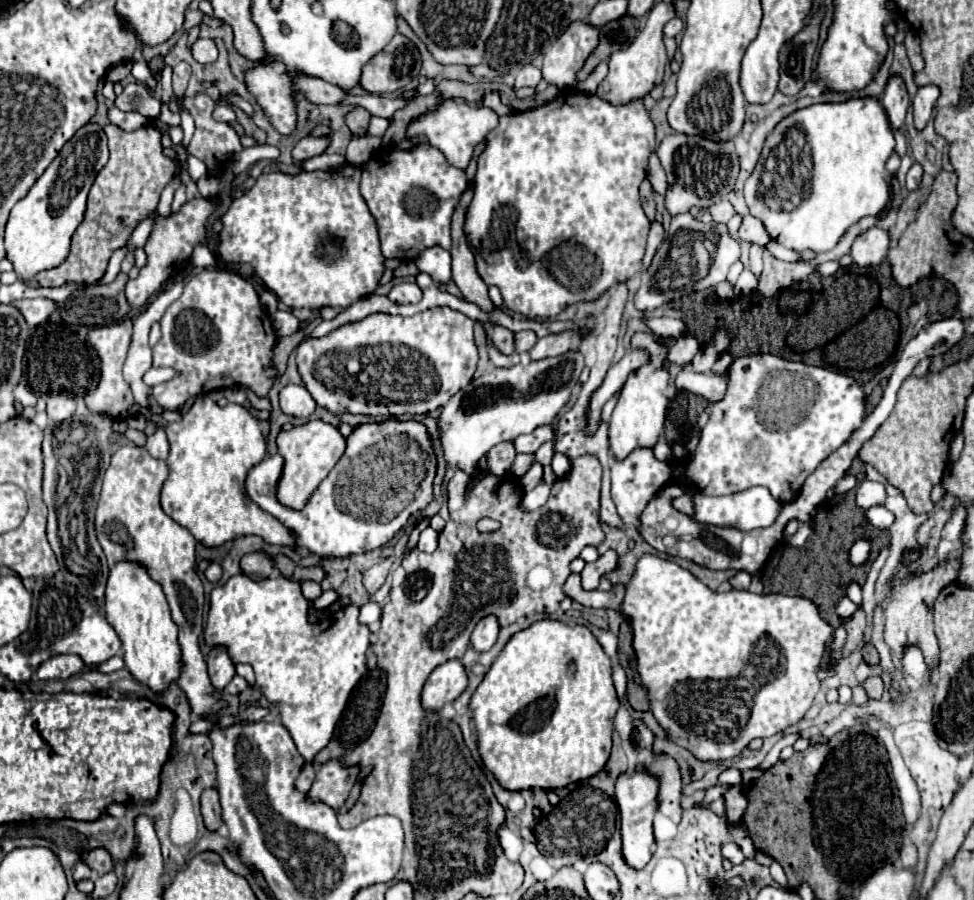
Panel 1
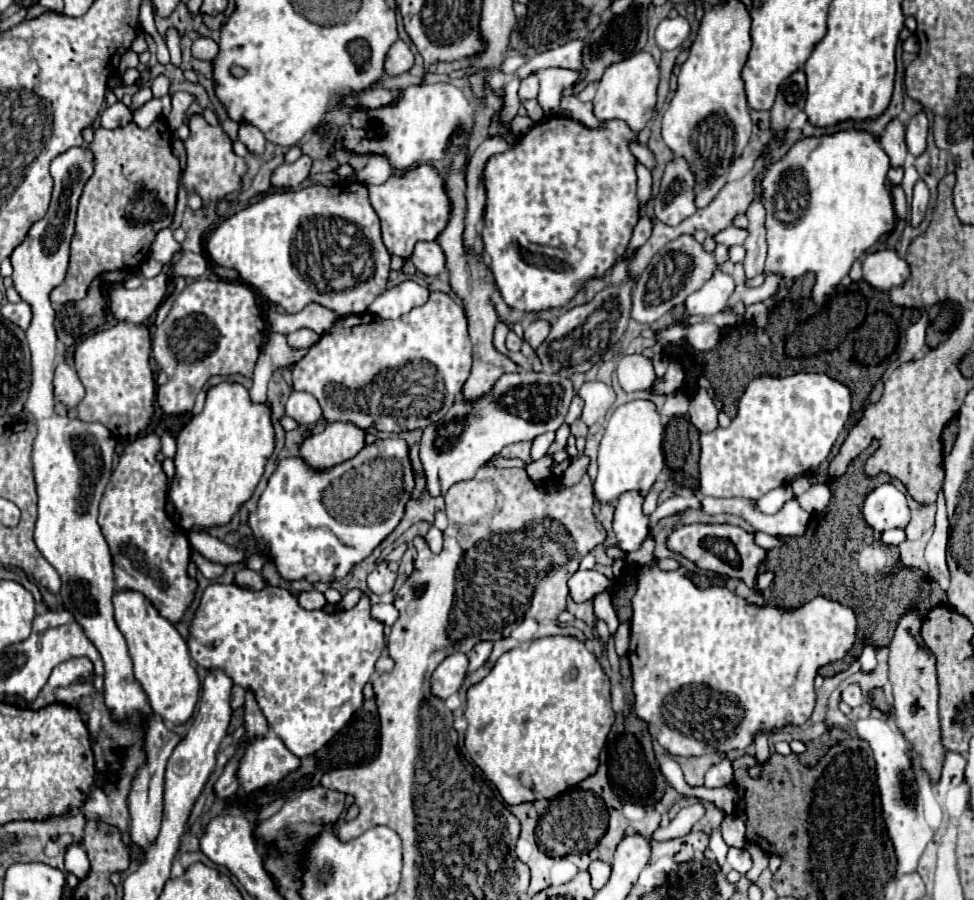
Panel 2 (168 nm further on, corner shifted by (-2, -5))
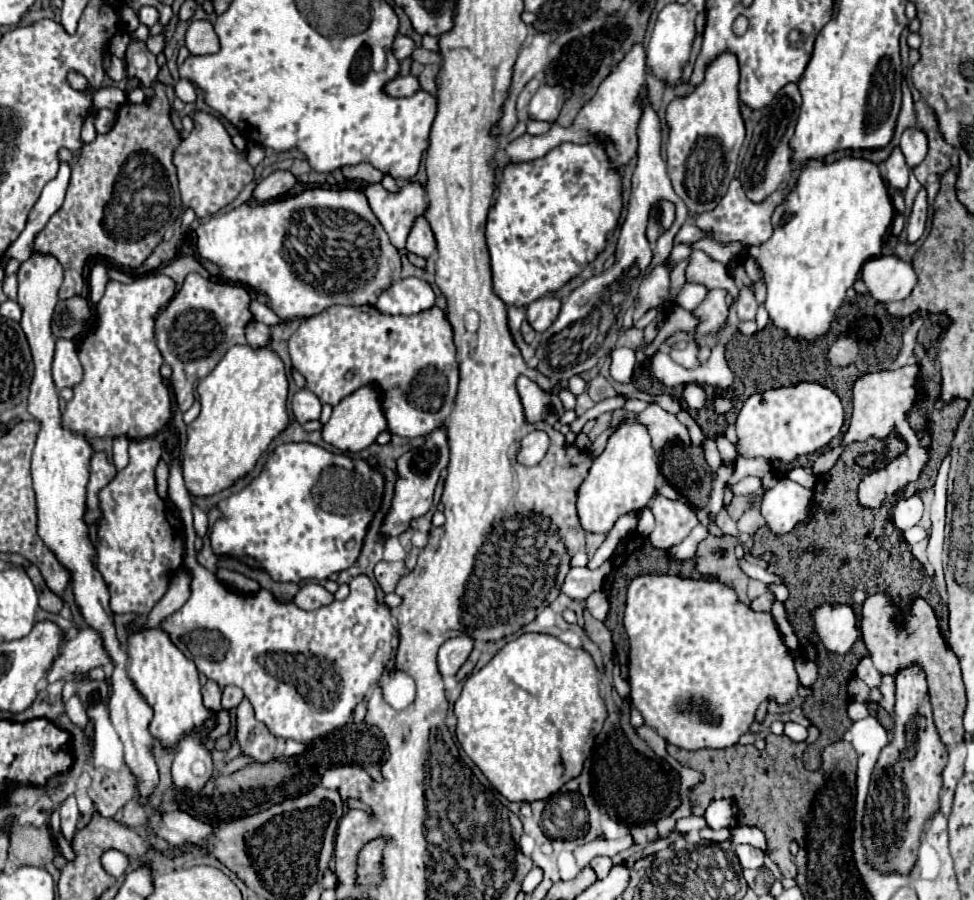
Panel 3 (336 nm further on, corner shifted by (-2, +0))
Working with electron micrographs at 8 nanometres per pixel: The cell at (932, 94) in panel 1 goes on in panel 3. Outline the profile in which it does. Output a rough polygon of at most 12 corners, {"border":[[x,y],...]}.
{"border":[[920,128],[902,132],[900,150],[914,168],[928,152],[928,138]]}

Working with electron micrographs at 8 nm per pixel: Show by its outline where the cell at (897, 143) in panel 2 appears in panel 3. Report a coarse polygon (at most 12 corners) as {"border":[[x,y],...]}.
{"border":[[896,146],[884,162],[890,188],[904,190],[910,168]]}

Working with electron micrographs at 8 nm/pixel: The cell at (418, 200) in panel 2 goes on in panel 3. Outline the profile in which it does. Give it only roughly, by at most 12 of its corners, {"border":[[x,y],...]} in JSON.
{"border":[[410,180],[396,192],[370,184],[372,212],[402,250],[428,210],[426,188]]}

